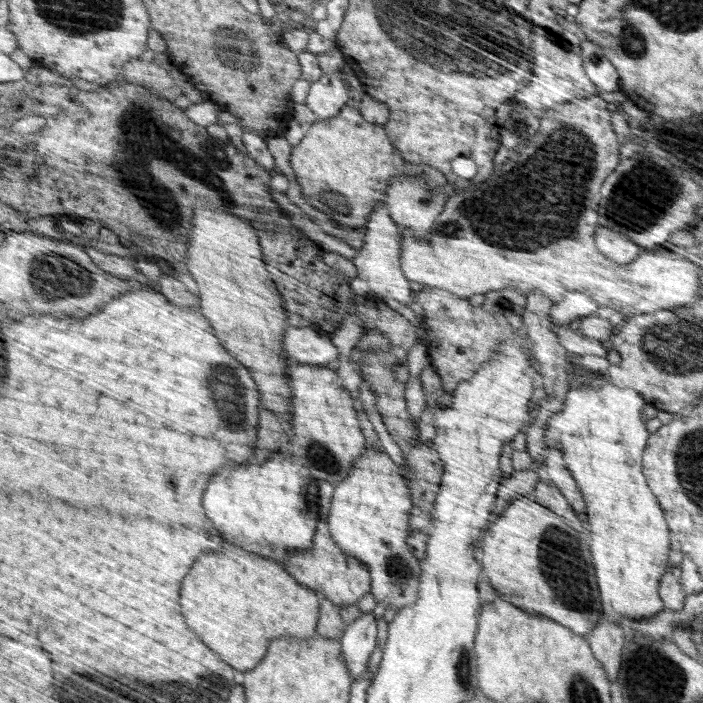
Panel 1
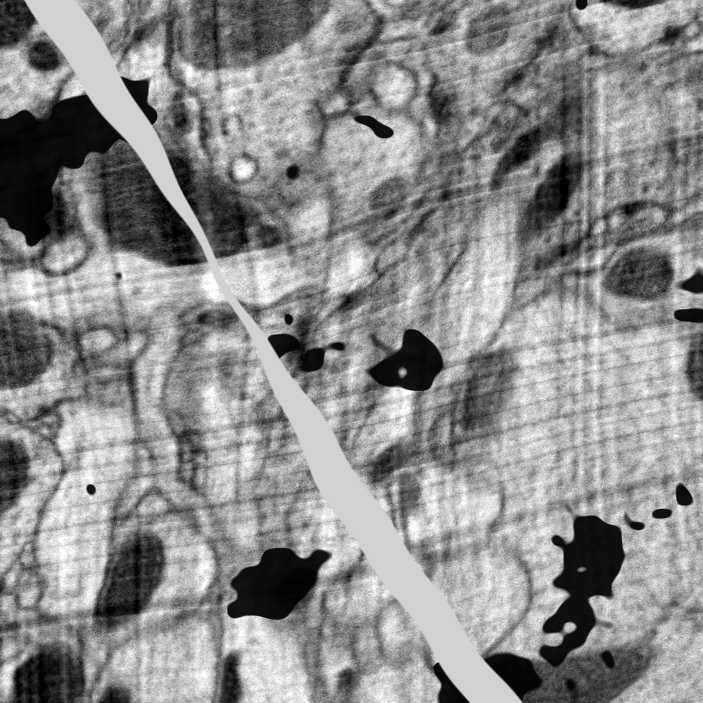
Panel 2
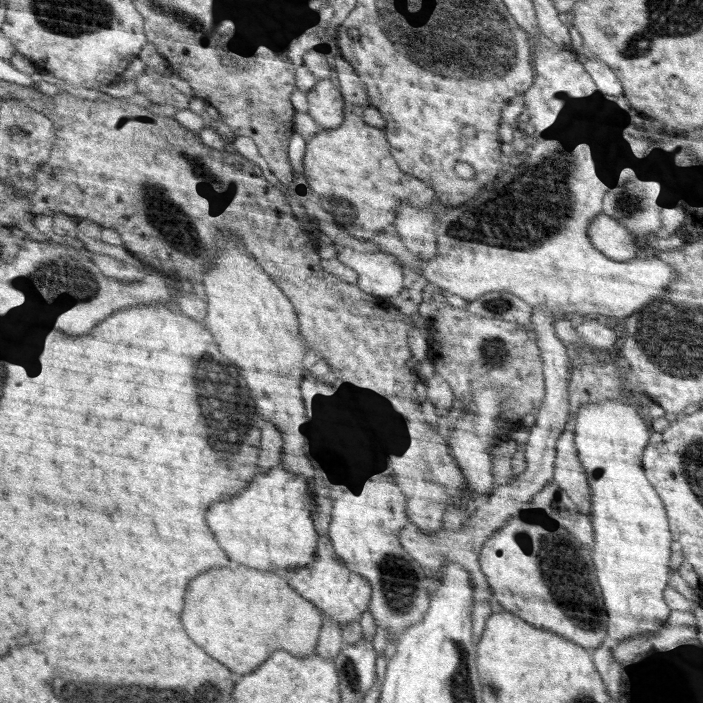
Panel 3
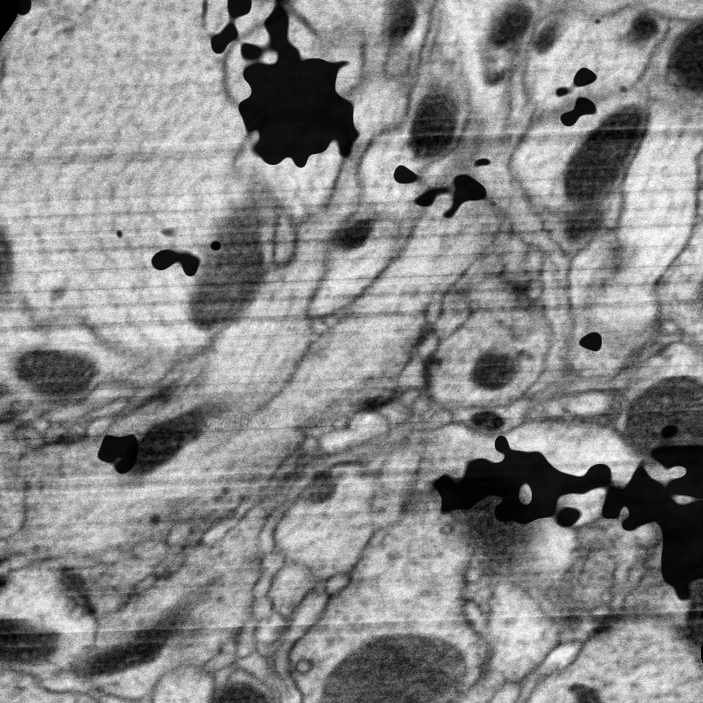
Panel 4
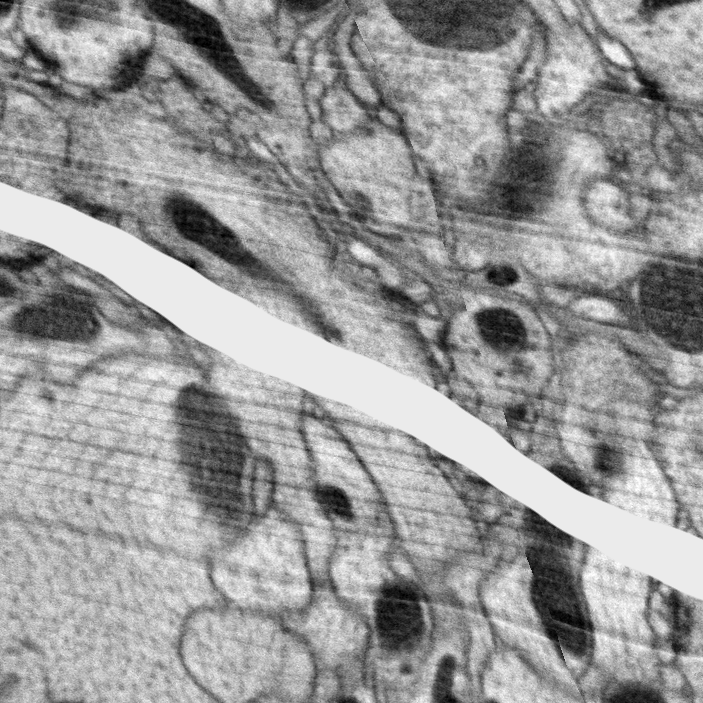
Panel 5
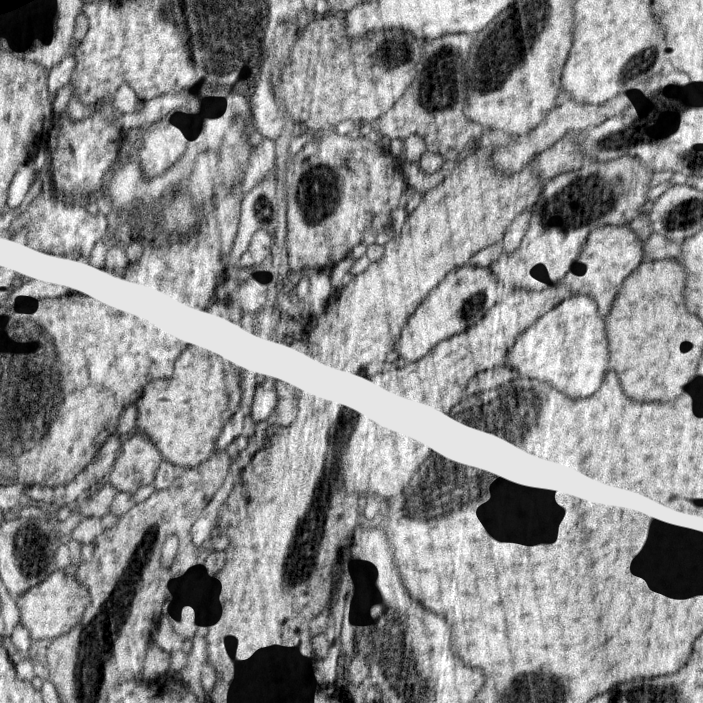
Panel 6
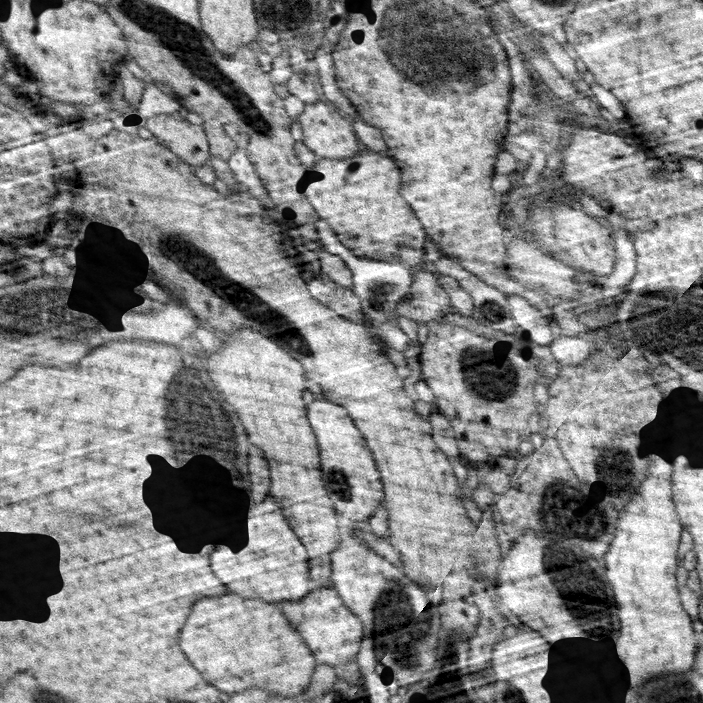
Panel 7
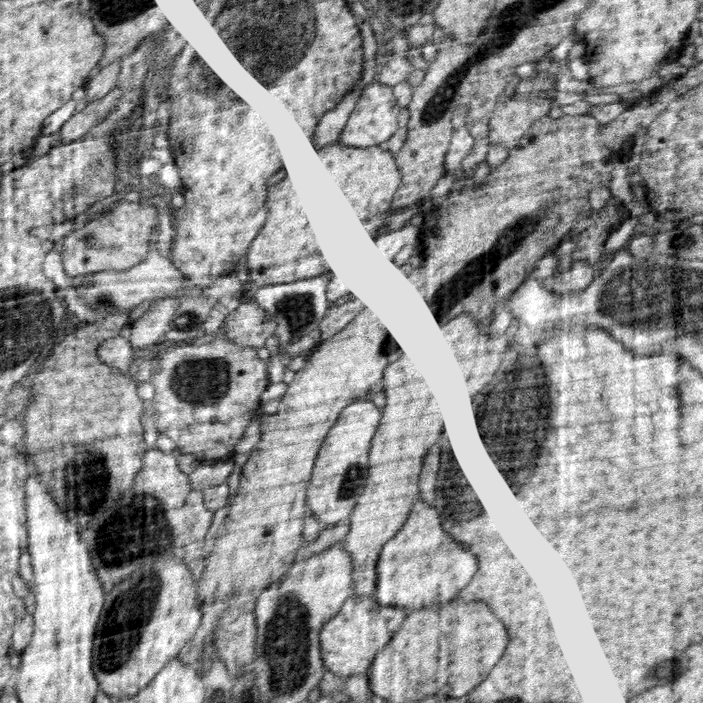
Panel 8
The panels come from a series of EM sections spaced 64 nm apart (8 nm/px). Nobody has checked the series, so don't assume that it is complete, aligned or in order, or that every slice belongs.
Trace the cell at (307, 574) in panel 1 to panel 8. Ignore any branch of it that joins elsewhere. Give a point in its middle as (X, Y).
(347, 643)

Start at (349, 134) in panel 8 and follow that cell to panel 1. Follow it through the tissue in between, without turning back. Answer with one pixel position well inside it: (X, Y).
(326, 96)

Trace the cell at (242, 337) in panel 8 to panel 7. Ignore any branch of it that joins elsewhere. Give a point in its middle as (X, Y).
(426, 294)

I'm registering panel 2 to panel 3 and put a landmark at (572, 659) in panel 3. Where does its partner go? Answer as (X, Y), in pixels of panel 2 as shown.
(127, 661)

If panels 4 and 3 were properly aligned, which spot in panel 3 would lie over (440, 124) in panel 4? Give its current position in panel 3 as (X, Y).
(405, 590)

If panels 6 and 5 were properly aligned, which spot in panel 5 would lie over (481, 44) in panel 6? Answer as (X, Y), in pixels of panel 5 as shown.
(567, 578)

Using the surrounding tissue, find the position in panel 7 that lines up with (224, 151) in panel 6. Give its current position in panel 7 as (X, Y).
(558, 294)

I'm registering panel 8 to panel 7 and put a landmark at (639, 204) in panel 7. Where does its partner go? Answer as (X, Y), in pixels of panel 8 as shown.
(36, 211)

